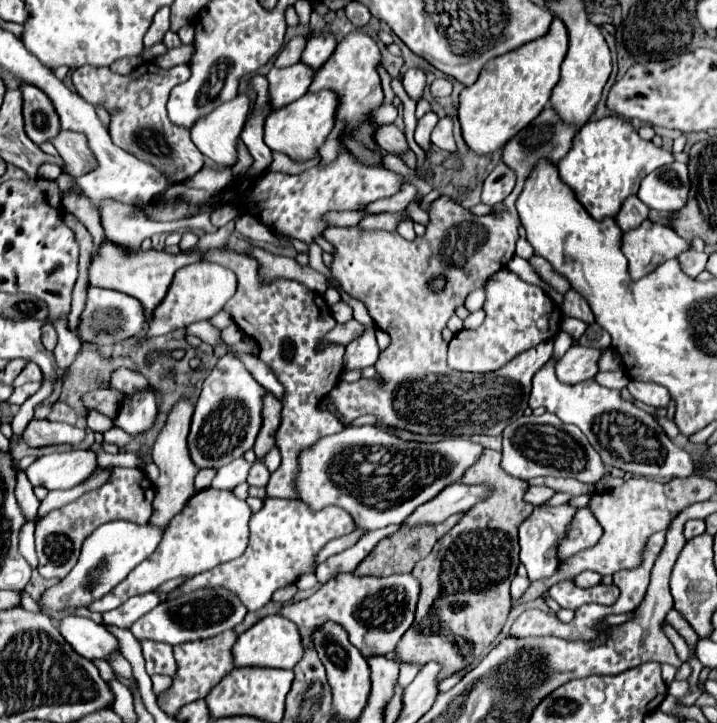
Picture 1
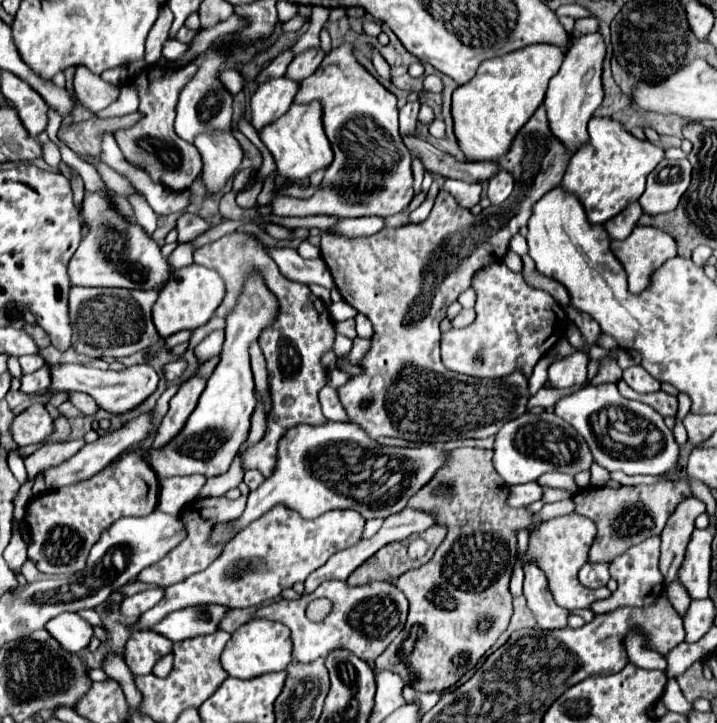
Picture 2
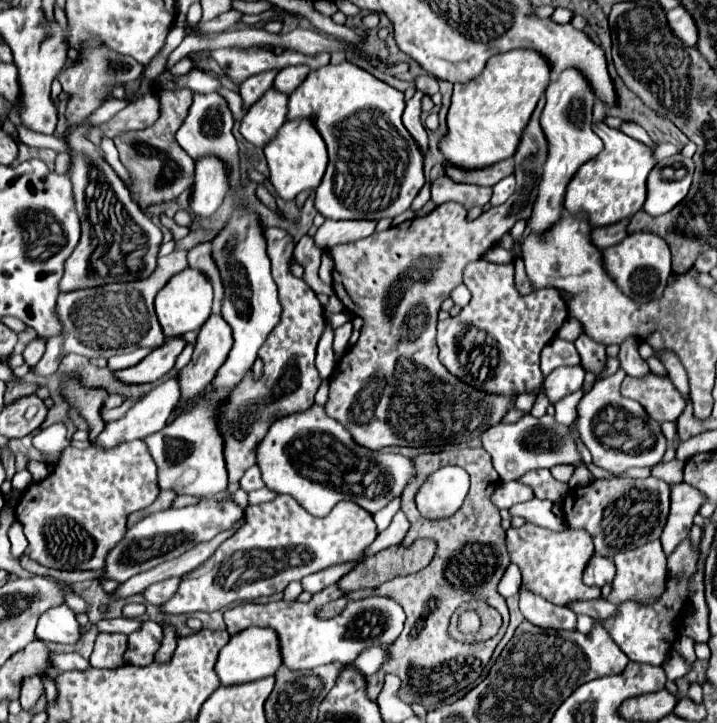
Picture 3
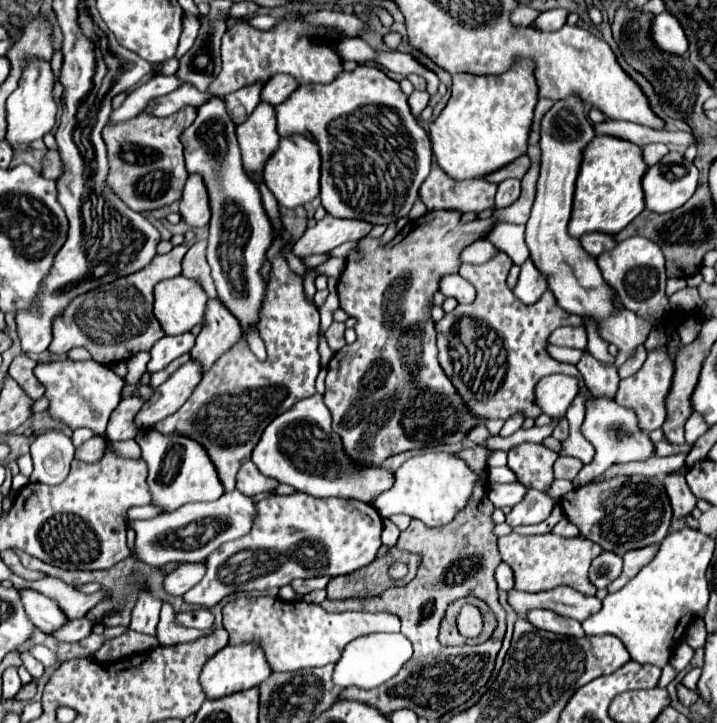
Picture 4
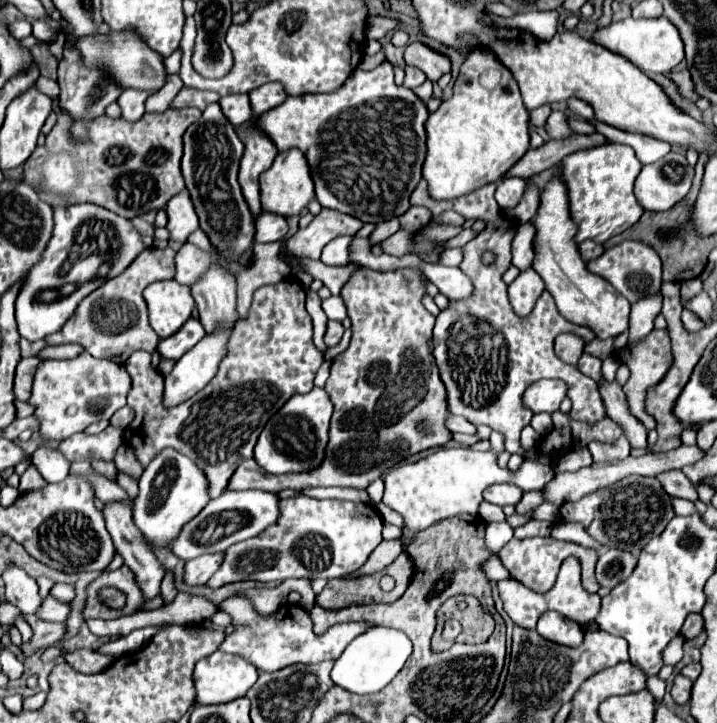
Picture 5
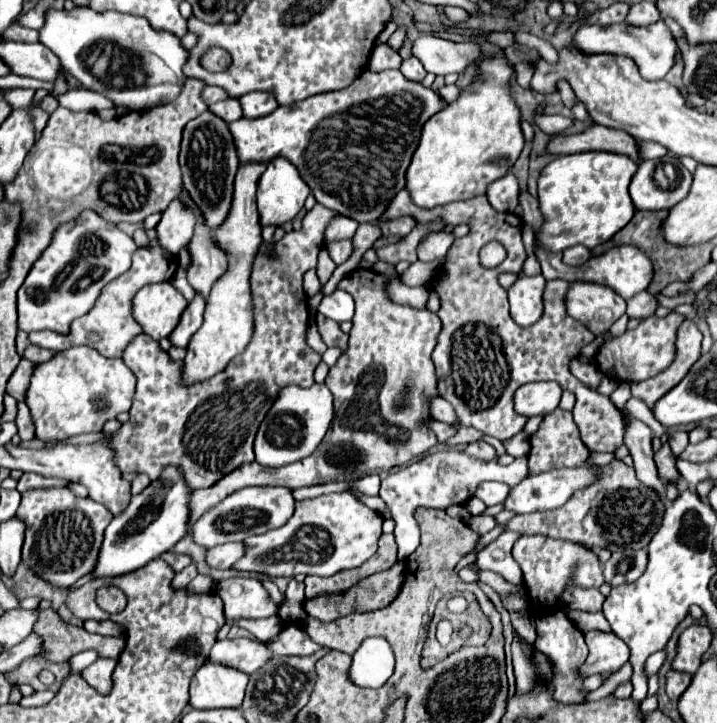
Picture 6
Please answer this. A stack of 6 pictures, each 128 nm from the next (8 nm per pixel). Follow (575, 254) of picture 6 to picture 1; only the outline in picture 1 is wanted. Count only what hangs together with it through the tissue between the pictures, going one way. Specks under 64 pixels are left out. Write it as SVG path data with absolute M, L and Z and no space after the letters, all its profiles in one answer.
M628 196L616 216L616 222L624 232L628 232L636 228L640 222L644 222L646 218L648 218L648 206L640 202L638 196Z

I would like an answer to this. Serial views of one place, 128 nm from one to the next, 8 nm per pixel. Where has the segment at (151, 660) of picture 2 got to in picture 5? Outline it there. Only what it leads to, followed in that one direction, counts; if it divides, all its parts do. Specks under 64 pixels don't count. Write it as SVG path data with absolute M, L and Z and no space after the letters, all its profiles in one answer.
M108 504L104 508L104 518L106 518L106 528L116 544L116 550L118 554L124 558L124 564L134 572L136 576L136 584L140 586L142 590L142 596L144 596L144 602L156 598L160 594L160 582L164 578L164 570L160 566L160 562L156 560L156 556L152 554L152 548L148 546L146 538L142 536L142 532L136 528L134 520L132 520L132 512L128 506L124 504Z

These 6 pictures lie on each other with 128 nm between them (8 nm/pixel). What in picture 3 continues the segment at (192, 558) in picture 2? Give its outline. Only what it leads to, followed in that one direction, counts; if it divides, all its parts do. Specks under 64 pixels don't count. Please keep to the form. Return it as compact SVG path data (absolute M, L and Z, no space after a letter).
M260 488L260 490L254 490L254 492L248 492L248 506L250 504L262 504L262 502L270 502L276 494L274 492L268 492L268 488Z

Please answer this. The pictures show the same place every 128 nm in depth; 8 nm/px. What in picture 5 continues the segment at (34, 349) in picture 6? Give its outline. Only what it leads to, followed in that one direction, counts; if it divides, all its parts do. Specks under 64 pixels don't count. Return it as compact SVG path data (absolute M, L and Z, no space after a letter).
M64 344L64 346L48 346L38 358L74 358L84 348L80 344Z

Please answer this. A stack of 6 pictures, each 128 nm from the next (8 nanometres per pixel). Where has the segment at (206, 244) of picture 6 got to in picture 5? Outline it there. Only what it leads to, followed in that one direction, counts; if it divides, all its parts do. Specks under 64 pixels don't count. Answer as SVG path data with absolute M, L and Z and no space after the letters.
M212 264L200 282L192 286L192 294L206 334L216 328L234 328L238 322L236 280L230 272L224 272L220 264Z

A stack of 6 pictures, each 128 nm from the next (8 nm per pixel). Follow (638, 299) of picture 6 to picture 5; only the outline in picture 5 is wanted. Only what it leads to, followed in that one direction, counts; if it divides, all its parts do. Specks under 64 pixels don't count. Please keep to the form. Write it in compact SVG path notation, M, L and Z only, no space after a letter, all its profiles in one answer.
M646 296L644 300L632 304L632 312L630 312L632 324L628 334L630 344L638 344L652 332L654 318L660 314L660 308L662 308L662 296Z

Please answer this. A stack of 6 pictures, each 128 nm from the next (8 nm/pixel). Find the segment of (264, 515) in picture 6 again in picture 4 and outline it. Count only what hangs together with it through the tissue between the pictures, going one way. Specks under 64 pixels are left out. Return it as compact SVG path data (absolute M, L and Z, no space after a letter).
M234 489L224 492L224 496L214 502L184 504L182 508L164 512L150 520L132 520L130 524L136 532L134 556L148 566L160 566L168 562L202 562L220 544L248 534L254 512L252 498Z

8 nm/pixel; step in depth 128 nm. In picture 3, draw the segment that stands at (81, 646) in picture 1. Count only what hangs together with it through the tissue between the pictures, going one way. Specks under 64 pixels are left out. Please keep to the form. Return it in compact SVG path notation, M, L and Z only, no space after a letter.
M62 604L60 608L48 610L40 620L36 628L36 636L44 642L56 642L56 644L76 644L82 636L82 626L78 624L74 612Z

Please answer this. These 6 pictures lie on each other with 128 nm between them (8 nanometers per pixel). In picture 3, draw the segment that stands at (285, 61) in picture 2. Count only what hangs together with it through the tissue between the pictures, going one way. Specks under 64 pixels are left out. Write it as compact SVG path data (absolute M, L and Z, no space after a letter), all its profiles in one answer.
M266 70L266 72L260 72L260 74L246 78L240 84L240 96L242 96L246 108L250 108L274 84L276 74L278 74L278 70Z

